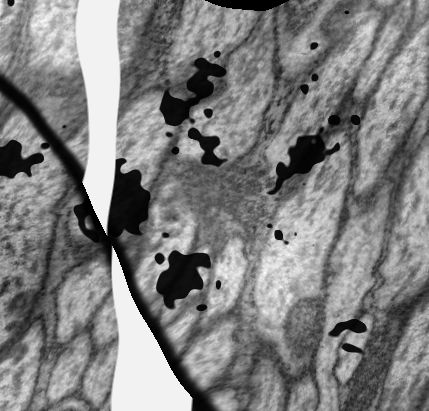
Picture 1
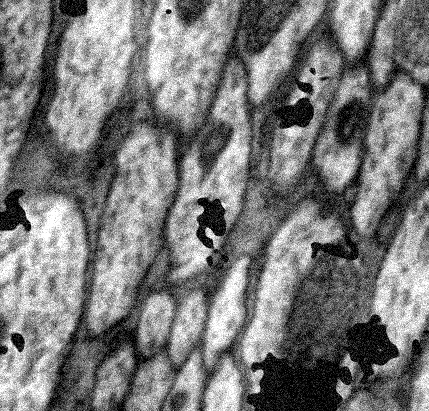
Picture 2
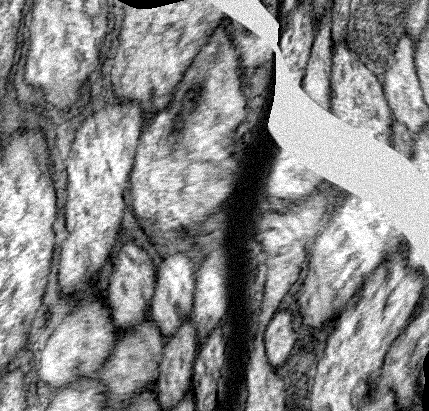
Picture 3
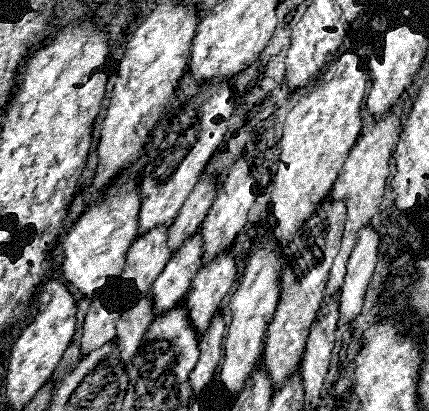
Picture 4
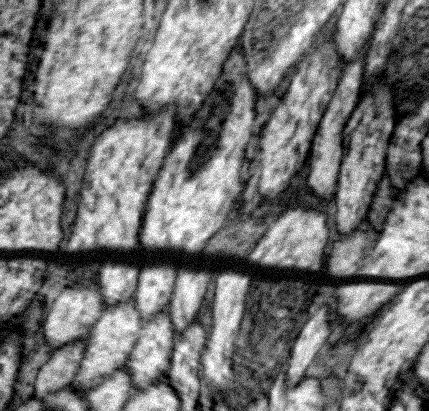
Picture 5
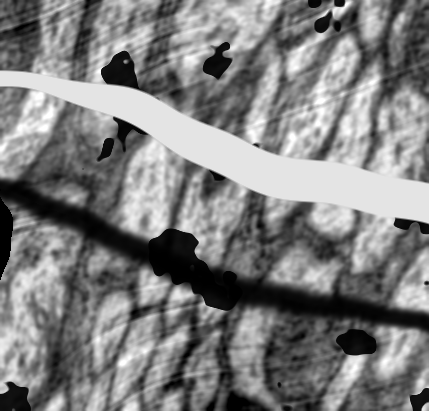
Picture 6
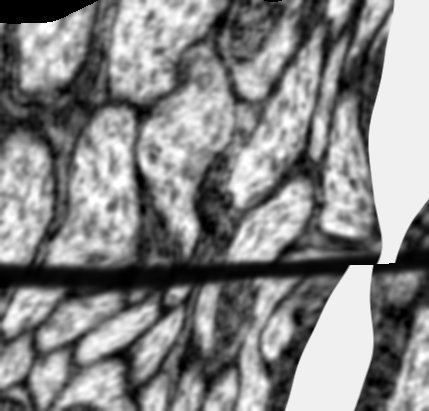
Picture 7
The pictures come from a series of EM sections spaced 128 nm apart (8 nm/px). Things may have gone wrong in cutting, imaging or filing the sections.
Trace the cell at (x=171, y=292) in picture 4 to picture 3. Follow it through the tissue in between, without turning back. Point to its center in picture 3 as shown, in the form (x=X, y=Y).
(x=174, y=382)

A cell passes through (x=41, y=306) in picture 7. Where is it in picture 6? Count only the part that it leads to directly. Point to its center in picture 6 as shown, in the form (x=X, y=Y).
(x=114, y=316)

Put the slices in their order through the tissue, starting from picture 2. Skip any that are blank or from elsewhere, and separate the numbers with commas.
2, 6, 5, 3, 7, 1, 4

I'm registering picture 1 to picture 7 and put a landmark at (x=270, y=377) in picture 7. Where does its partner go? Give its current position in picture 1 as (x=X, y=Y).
(x=344, y=401)

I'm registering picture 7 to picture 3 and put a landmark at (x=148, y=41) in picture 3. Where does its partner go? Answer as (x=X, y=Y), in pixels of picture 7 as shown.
(x=140, y=56)

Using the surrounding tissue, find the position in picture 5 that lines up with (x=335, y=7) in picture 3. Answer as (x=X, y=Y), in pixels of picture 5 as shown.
(x=376, y=25)

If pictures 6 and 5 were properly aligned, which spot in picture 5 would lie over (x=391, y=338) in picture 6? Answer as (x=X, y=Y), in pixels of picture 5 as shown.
(x=351, y=314)

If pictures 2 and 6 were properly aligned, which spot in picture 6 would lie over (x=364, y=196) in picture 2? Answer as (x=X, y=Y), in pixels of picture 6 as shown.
(x=361, y=263)

